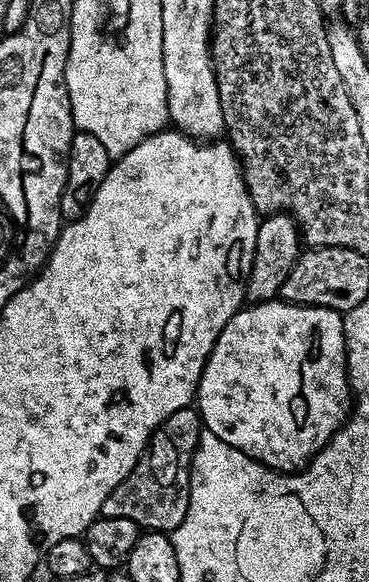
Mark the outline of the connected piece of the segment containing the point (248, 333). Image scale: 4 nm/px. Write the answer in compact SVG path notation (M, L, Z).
M281 298L239 308L214 343L198 383L196 411L205 431L216 434L228 446L247 452L253 460L275 472L297 472L305 468L326 447L328 438L342 427L352 404L343 319L343 313L331 308L287 304Z

